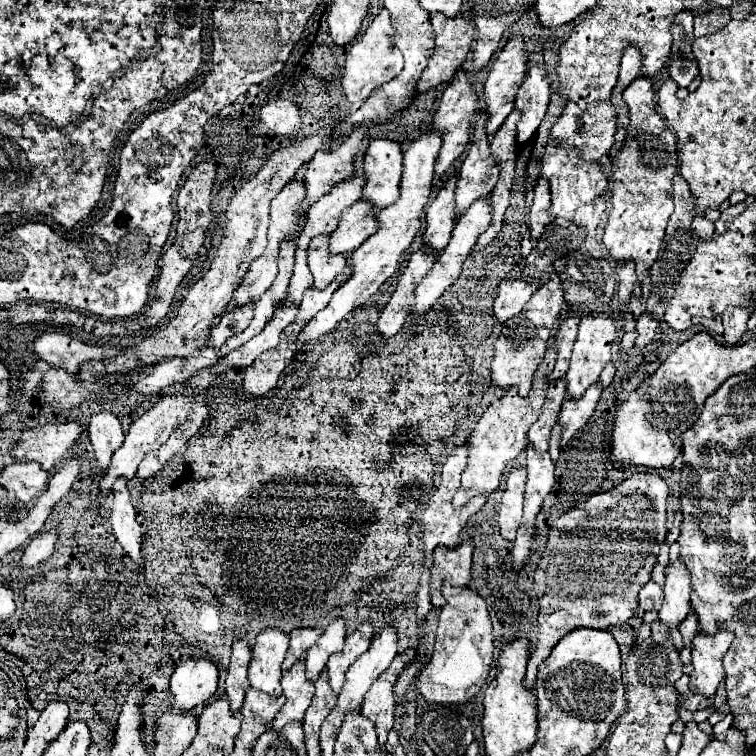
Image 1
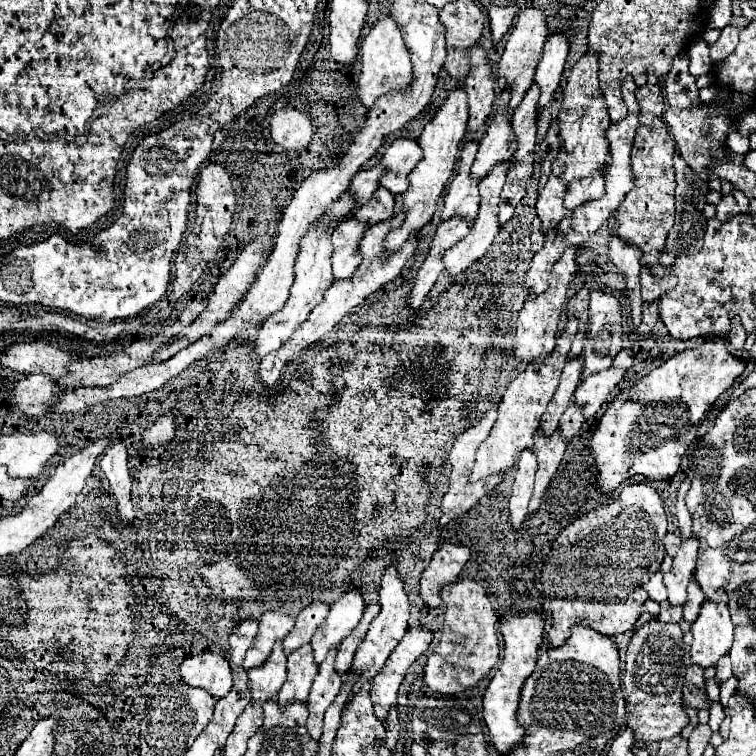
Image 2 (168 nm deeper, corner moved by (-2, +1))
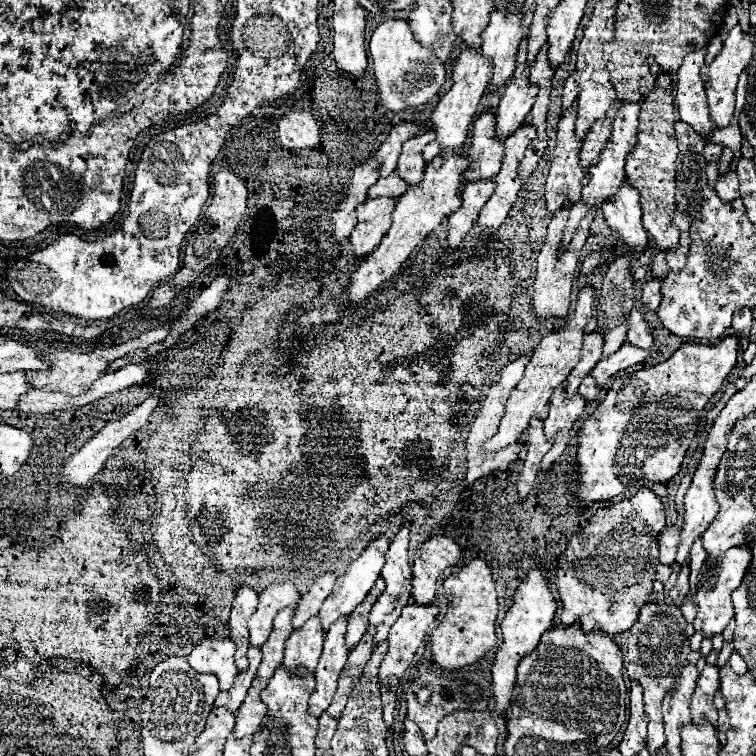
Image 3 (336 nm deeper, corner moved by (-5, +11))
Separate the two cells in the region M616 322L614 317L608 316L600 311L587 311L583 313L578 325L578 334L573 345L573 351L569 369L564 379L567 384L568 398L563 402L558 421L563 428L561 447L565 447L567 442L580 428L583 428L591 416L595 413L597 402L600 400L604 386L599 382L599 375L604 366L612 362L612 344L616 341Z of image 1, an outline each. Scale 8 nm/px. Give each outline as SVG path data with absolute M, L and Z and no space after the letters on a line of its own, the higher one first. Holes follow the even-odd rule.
M587 311L583 313L578 325L578 334L573 345L573 351L569 369L564 379L567 384L568 398L577 398L583 396L585 390L591 384L599 380L599 375L604 366L612 362L612 344L616 341L616 322L614 317L608 316L600 311Z
M598 381L588 386L583 396L565 399L558 416L563 428L561 447L565 447L573 435L589 422L603 390L604 386Z

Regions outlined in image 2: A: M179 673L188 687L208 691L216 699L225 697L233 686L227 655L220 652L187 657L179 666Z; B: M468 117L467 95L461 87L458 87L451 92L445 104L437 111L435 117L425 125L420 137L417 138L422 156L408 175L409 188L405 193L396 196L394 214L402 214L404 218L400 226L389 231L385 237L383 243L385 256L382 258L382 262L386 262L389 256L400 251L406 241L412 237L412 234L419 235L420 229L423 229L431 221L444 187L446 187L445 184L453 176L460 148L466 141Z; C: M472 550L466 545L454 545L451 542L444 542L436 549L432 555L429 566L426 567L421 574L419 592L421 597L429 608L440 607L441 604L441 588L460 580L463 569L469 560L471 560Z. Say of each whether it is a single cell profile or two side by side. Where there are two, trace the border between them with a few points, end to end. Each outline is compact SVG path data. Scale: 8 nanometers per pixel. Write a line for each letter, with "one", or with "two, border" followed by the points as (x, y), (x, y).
A: one
B: one
C: one

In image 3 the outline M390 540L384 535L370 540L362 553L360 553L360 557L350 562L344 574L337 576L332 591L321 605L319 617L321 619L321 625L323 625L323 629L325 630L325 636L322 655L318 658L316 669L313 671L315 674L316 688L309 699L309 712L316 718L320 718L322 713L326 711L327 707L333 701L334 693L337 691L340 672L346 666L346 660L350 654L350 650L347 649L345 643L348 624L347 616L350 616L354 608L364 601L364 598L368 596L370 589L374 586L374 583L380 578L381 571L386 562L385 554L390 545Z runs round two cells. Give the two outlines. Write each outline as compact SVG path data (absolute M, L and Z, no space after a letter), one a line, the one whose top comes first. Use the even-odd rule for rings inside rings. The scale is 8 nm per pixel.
M384 535L370 540L362 553L360 553L360 557L350 562L344 574L337 576L332 591L328 594L328 597L326 597L319 611L321 625L323 625L325 632L328 632L328 628L332 626L336 620L340 620L340 617L350 616L354 608L360 605L360 603L364 601L364 598L368 596L370 589L372 589L374 583L376 583L381 576L381 571L386 562L385 554L390 545L390 540L391 539L388 539L388 537Z
M340 617L325 632L322 655L313 671L316 688L309 699L309 712L316 718L320 718L333 701L340 672L346 666L350 654L345 643L347 624L347 617Z

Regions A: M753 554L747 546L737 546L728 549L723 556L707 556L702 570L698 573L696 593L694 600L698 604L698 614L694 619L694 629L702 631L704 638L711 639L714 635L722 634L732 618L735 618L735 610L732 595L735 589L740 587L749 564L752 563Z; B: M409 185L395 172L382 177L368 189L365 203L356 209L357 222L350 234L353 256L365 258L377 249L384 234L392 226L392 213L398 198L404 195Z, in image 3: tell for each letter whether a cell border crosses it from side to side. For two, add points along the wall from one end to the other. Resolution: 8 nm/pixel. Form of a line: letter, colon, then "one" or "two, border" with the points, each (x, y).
A: one
B: two, border (369, 198), (377, 196), (397, 198)

